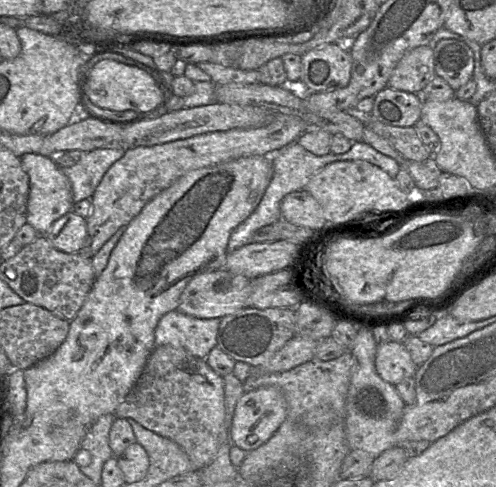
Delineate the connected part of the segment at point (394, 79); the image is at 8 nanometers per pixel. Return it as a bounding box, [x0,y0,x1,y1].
[387,45,435,93]

